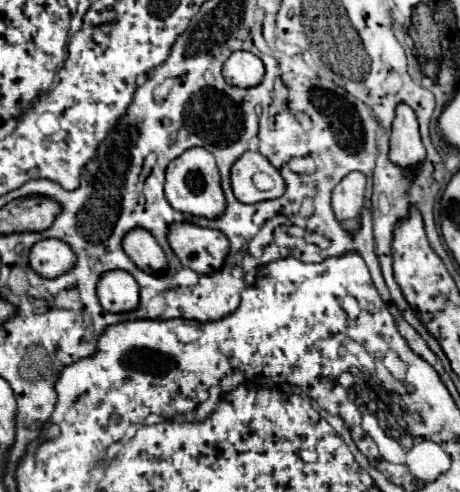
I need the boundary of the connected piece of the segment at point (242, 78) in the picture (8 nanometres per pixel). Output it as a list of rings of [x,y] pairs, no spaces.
[[[238,50],[238,52],[232,52],[232,56],[224,62],[222,74],[228,84],[240,86],[240,88],[250,88],[250,86],[260,84],[262,76],[264,76],[264,64],[252,52]]]

